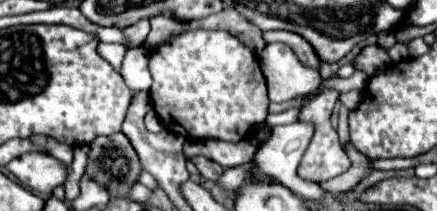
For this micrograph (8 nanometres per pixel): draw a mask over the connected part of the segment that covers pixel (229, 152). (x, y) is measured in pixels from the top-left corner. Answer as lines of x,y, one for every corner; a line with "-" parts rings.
206,140
206,142
186,142
184,154
188,158
196,154
204,154
206,158
222,164
224,168
234,168
250,162
254,158
256,144
250,140
242,140
240,144
220,142
220,140

